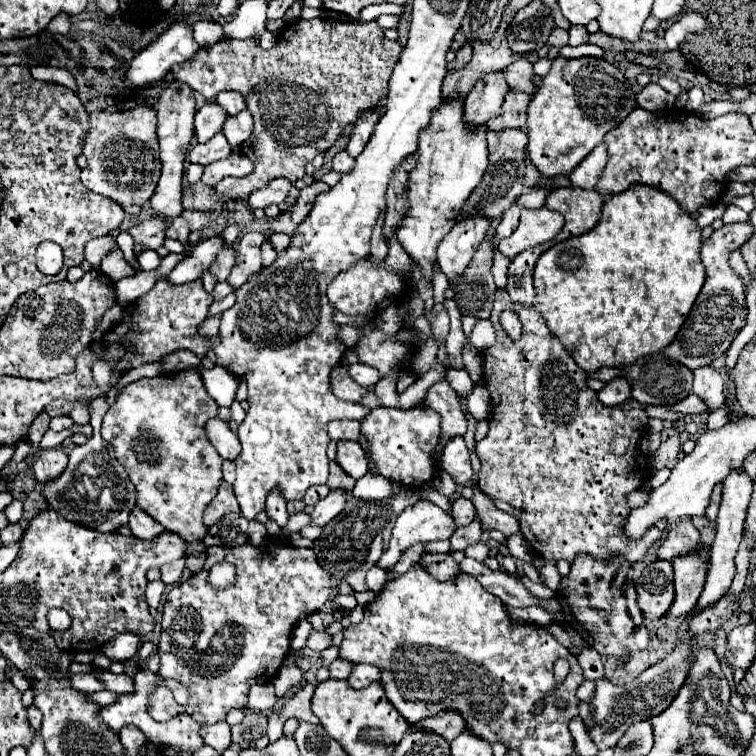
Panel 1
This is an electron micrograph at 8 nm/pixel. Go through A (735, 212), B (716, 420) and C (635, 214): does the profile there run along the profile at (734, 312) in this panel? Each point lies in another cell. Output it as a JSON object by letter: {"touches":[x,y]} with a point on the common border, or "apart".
{"A":{"touches":[736,222]},"B":"apart","C":{"touches":[694,301]}}

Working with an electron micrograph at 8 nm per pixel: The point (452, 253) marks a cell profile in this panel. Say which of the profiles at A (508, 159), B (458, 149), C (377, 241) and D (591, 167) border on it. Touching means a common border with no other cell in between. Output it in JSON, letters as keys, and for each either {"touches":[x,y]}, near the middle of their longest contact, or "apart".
{"A":{"touches":[474,215]},"B":{"touches":[442,240]},"C":"apart","D":"apart"}

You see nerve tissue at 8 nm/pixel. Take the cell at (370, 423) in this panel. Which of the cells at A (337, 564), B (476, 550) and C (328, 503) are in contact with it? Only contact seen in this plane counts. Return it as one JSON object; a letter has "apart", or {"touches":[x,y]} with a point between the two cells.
{"A":{"touches":[411,487]},"B":"apart","C":"apart"}

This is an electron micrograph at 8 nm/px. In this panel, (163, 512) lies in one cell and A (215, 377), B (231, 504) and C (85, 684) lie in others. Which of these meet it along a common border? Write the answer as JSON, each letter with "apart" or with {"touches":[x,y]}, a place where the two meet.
{"A":{"touches":[204,387]},"B":{"touches":[208,505]},"C":"apart"}

